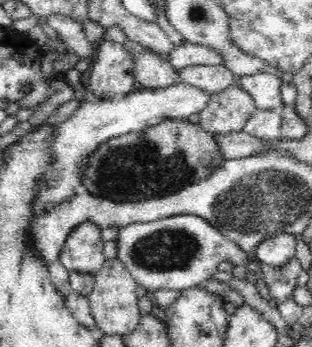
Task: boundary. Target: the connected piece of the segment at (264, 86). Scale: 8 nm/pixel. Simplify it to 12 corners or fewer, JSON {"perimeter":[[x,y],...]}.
{"perimeter":[[279,74],[237,77],[258,110],[282,108]]}

